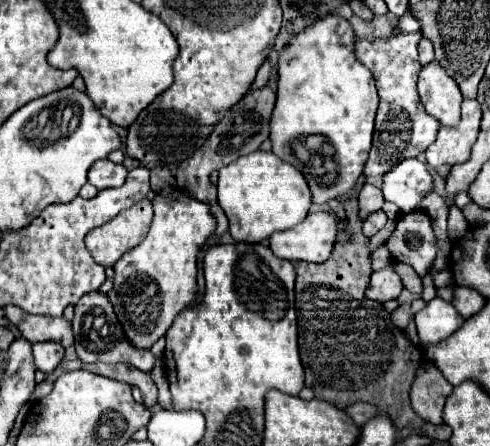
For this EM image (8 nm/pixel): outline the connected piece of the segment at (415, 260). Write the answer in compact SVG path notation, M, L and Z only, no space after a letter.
M423 210L401 216L395 232L385 240L385 246L391 252L393 262L409 264L419 276L429 274L437 254L431 218Z

